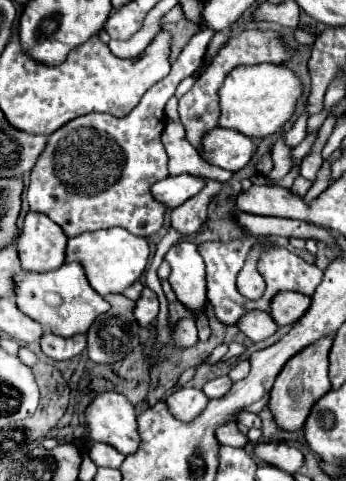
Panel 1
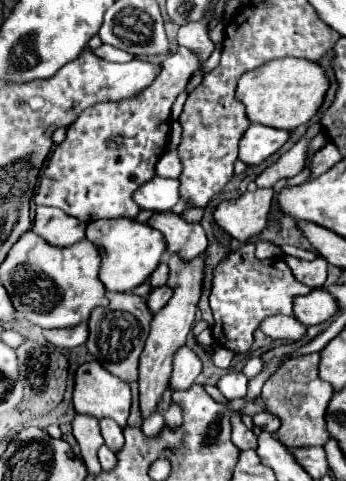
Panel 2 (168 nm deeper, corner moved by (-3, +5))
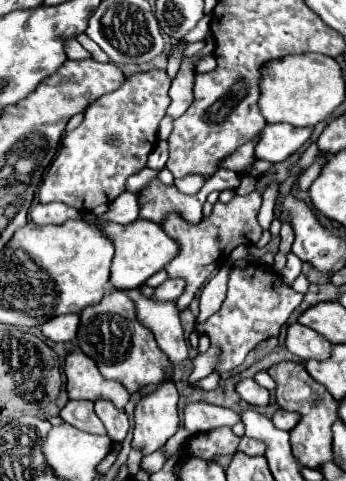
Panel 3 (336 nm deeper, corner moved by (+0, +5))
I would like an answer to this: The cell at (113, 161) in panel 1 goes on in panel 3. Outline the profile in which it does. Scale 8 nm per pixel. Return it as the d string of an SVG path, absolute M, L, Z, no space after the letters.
M165 70L139 72L115 92L89 104L81 126L67 132L61 140L59 156L39 188L41 202L59 200L85 212L125 192L125 180L147 164L147 156L157 142L157 128L169 104L169 86L171 80Z

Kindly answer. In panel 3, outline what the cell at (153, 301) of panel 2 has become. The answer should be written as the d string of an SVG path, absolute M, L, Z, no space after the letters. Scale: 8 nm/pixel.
M169 278L165 280L159 288L155 288L155 300L177 300L185 290L185 280L183 278Z

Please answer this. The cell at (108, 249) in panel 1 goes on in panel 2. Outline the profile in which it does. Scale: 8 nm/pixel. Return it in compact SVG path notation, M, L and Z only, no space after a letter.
M128 218L90 222L86 228L86 240L102 250L100 280L110 292L130 292L140 286L156 270L166 250L166 242L162 240L162 234L158 230Z

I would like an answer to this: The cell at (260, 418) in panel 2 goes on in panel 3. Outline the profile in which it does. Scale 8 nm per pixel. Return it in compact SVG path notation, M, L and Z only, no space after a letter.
M279 410L279 412L275 412L275 416L271 418L273 420L273 424L279 428L279 430L287 430L287 432L291 432L293 428L295 428L295 424L299 422L299 412L287 412L287 410Z

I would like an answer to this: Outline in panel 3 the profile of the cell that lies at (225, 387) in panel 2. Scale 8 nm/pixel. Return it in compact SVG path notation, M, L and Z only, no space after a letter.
M245 378L237 384L237 392L239 396L251 404L251 406L269 406L271 404L271 394L269 390L261 388L253 378Z

